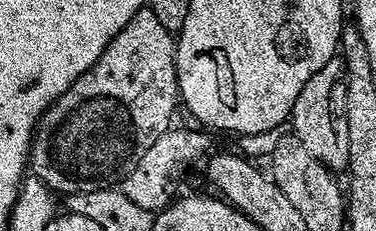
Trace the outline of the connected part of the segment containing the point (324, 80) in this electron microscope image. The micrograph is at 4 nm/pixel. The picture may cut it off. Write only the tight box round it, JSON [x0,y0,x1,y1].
[291,55,349,174]

